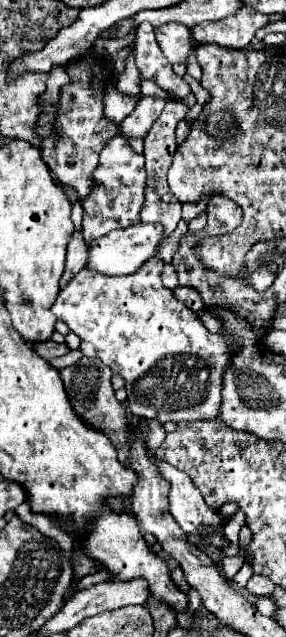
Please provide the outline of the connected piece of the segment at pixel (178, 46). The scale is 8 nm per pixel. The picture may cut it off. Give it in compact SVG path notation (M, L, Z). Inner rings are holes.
M164 23L156 29L156 41L170 63L188 59L190 51L190 29L180 23Z

